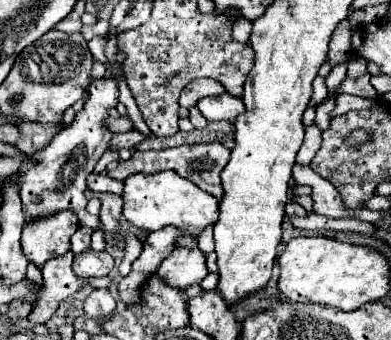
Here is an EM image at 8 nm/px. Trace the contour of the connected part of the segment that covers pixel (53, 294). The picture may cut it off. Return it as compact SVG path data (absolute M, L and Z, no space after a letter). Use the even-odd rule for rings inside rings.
M66 252L66 254L58 256L58 258L48 260L42 266L44 288L42 288L42 296L38 300L38 306L36 306L34 314L30 314L30 320L34 324L44 324L46 320L50 320L50 316L58 308L58 304L62 300L66 300L68 296L72 296L74 292L78 292L80 288L84 288L84 286L108 288L108 284L110 284L108 276L86 280L81 280L78 276L74 276L72 258L74 258L74 254Z

